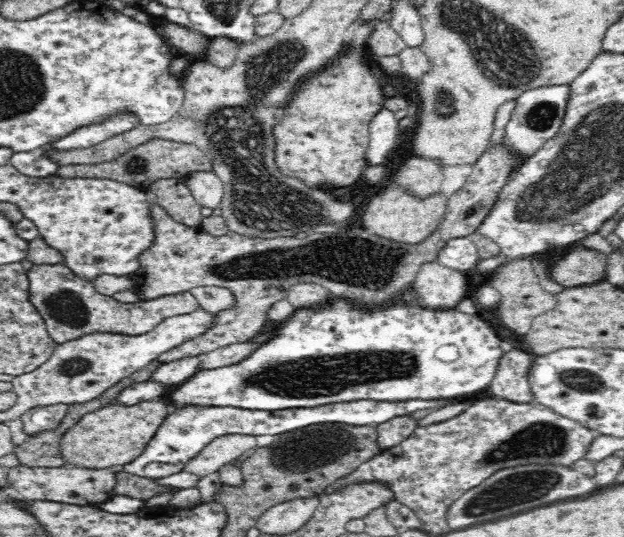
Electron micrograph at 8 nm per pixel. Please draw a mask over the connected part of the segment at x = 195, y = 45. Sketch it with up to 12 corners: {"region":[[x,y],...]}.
{"region":[[154,19],[161,37],[181,53],[203,55],[211,40],[188,27]]}

